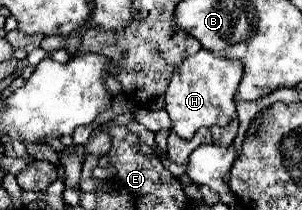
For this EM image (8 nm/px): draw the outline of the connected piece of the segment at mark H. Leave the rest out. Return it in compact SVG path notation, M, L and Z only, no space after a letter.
M201 48L197 54L185 58L185 62L173 74L165 92L165 110L173 122L173 132L185 140L207 126L227 126L237 118L233 96L243 76L243 64L239 60L219 58L213 52Z

